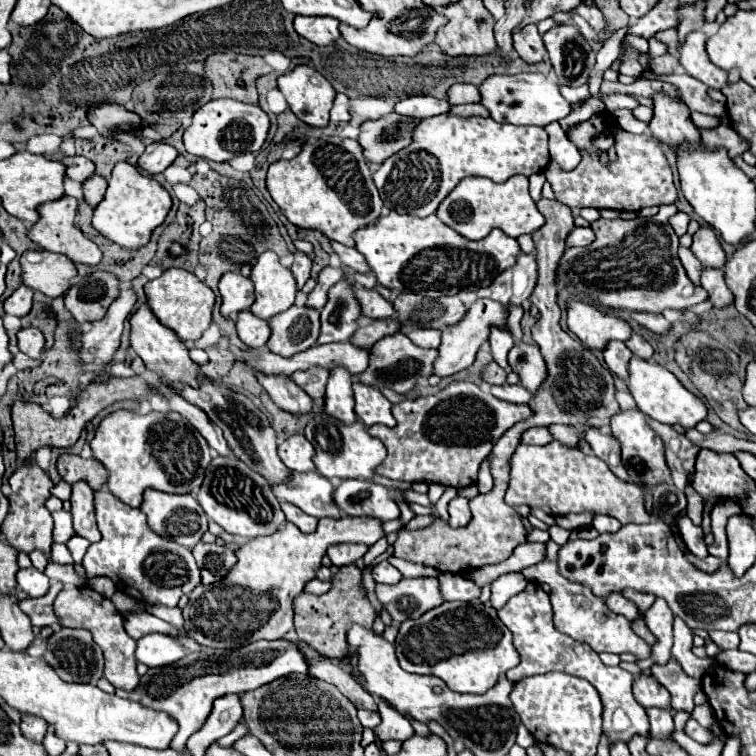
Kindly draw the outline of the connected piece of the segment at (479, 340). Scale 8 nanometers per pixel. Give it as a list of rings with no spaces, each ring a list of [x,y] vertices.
[[[478,298],[472,308],[468,310],[468,314],[454,326],[448,326],[442,330],[442,344],[438,348],[440,356],[438,360],[434,362],[434,374],[438,376],[452,376],[464,368],[468,368],[472,362],[474,362],[474,356],[478,352],[478,348],[488,340],[488,330],[490,326],[496,324],[500,328],[506,326],[506,314],[504,314],[504,308],[498,304],[498,302],[492,302],[492,300],[484,300],[484,298]]]

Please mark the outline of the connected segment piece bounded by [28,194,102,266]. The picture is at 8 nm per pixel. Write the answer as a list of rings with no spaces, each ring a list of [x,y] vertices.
[[[64,194],[58,200],[42,204],[38,210],[40,210],[40,220],[28,230],[28,236],[32,242],[42,246],[44,250],[66,254],[68,258],[72,258],[72,262],[80,262],[86,266],[100,264],[100,260],[102,260],[100,248],[90,238],[86,238],[80,228],[74,226],[74,218],[76,218],[76,210],[78,210],[78,200],[74,196]]]

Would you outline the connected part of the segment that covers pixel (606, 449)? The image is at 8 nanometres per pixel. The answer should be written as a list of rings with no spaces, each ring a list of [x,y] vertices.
[[[586,426],[584,436],[586,436],[586,442],[590,444],[590,448],[594,450],[594,454],[600,460],[604,460],[618,478],[622,478],[626,482],[634,482],[634,480],[628,478],[626,468],[622,466],[622,460],[620,460],[620,442],[612,434],[602,434],[598,428]]]

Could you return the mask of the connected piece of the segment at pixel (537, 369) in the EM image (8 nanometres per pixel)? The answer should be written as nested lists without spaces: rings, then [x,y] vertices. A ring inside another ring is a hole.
[[[516,342],[508,354],[508,362],[510,362],[512,372],[516,372],[520,376],[520,384],[530,394],[536,394],[540,390],[540,386],[544,384],[544,380],[548,378],[546,360],[540,354],[540,348],[536,348],[536,346]]]

